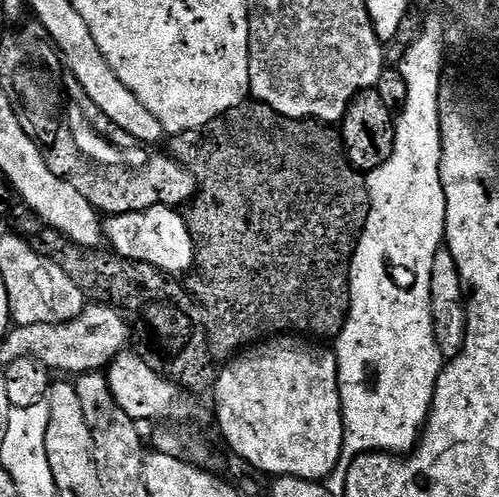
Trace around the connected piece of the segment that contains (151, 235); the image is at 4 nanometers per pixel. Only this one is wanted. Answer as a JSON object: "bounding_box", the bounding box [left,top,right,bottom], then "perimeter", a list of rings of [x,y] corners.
{"bounding_box":[103,205,196,276],"perimeter":[[[159,205],[142,213],[111,215],[103,223],[103,235],[107,243],[112,244],[113,253],[117,257],[127,258],[128,261],[141,260],[144,264],[155,266],[166,276],[182,276],[195,269],[196,259],[194,236],[190,232],[187,219],[178,214],[177,209]]]}

